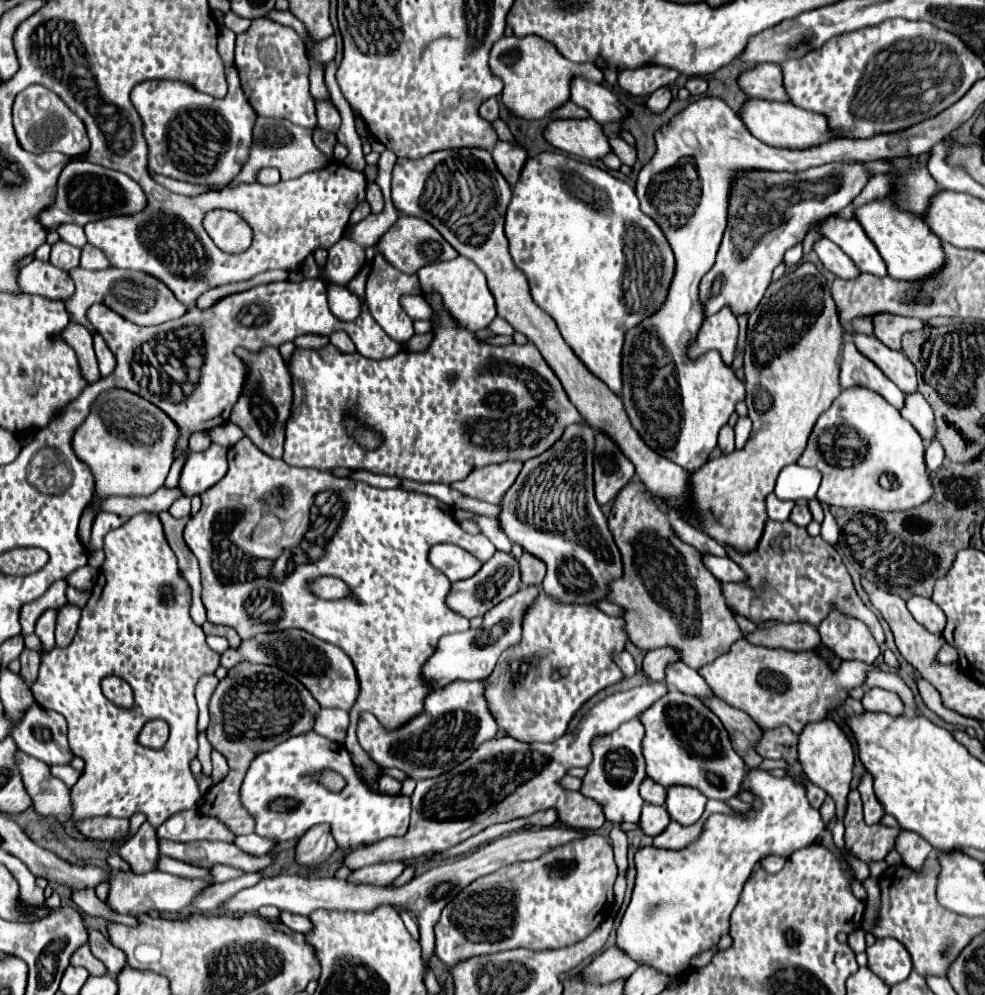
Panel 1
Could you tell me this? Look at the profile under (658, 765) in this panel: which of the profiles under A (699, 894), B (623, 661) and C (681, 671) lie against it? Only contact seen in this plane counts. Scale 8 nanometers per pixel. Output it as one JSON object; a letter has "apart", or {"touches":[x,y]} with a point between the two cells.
{"A":{"touches":[742,779]},"B":"apart","C":{"touches":[685,692]}}

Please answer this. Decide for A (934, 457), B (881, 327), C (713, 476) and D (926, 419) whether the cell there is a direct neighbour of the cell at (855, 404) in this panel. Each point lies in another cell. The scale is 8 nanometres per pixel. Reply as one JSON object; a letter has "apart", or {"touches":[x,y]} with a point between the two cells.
{"A":{"touches":[924,459]},"B":"apart","C":{"touches":[814,425]},"D":{"touches":[912,426]}}

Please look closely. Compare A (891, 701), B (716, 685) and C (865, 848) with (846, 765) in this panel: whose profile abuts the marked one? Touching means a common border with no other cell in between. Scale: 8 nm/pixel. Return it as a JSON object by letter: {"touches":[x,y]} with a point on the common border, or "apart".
{"A":"apart","B":{"touches":[810,723]},"C":{"touches":[845,804]}}

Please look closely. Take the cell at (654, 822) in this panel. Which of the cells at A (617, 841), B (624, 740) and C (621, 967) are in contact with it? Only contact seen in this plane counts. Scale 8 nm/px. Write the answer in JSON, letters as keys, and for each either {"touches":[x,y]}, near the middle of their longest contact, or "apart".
{"A":"apart","B":{"touches":[640,812]},"C":"apart"}

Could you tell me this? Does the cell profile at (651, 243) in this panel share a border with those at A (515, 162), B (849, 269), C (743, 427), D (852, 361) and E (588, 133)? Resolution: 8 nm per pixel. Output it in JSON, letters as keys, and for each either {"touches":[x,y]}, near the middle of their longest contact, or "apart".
{"A":{"touches":[520,173]},"B":"apart","C":"apart","D":"apart","E":{"touches":[567,154]}}

